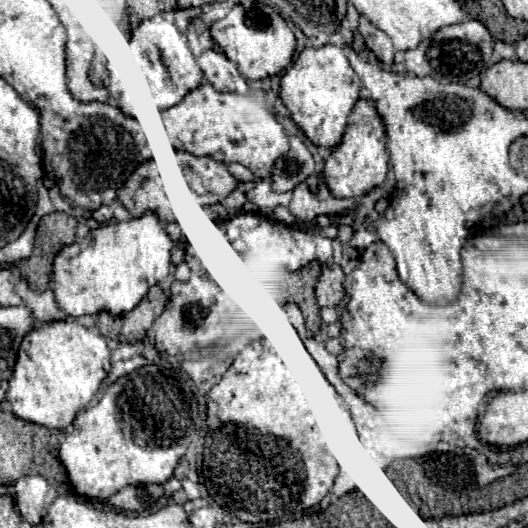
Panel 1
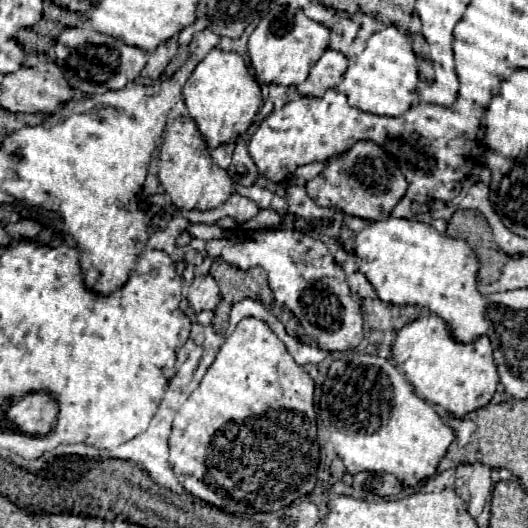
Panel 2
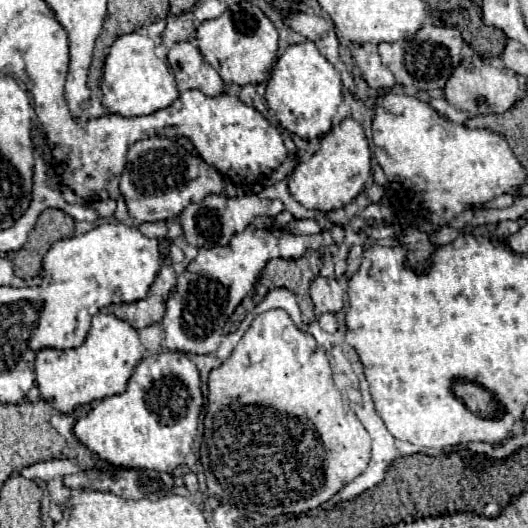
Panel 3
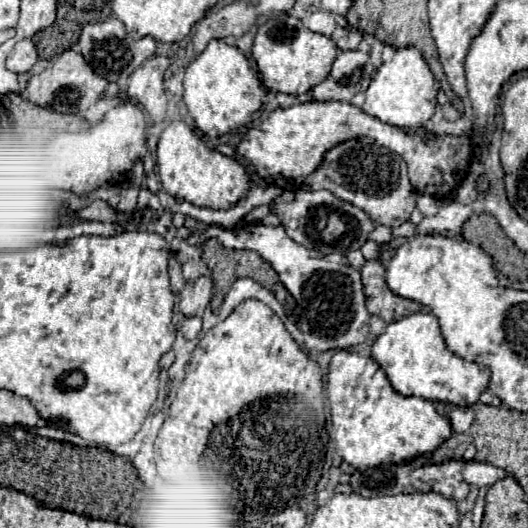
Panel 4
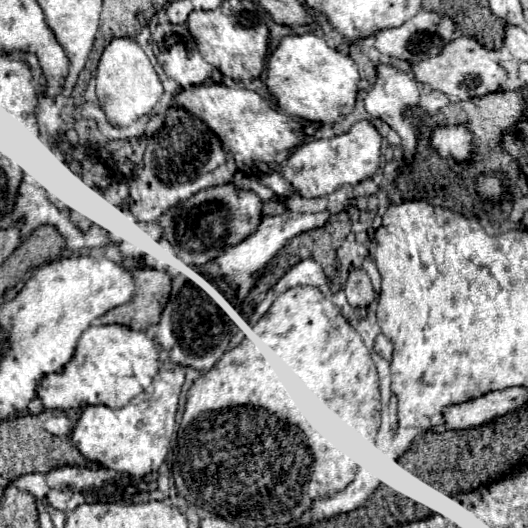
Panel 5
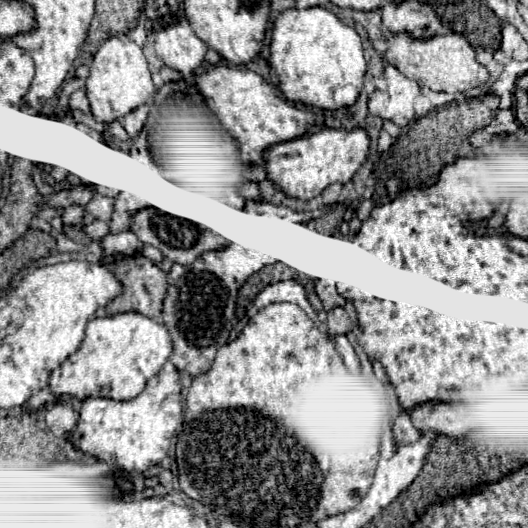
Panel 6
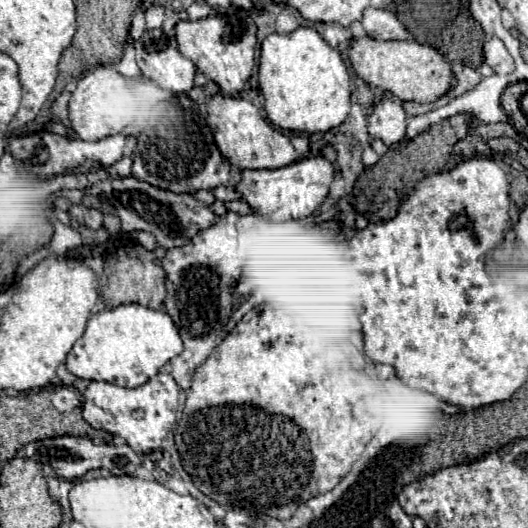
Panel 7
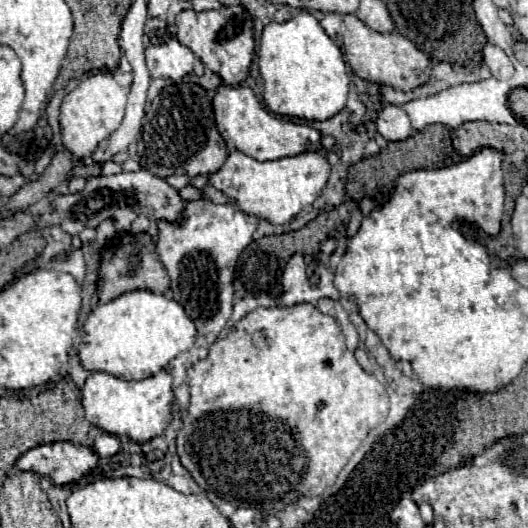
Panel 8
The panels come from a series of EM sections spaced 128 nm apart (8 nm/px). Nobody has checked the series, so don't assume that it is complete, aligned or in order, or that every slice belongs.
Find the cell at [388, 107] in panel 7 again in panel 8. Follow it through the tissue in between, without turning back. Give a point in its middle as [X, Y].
[394, 124]

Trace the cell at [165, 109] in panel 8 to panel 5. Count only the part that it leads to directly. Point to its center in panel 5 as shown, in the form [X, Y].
[187, 154]

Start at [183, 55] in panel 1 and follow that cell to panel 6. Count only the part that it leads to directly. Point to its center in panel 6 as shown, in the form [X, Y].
[120, 78]

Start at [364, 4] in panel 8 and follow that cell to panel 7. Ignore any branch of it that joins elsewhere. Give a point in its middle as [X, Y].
[381, 24]

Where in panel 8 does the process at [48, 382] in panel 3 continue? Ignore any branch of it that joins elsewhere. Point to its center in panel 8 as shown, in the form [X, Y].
[140, 334]

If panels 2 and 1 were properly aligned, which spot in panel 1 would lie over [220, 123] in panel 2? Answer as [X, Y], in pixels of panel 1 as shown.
[321, 114]

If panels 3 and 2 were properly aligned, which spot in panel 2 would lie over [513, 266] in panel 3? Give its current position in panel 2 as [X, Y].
[14, 266]

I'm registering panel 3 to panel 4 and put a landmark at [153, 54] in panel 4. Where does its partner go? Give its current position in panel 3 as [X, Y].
[374, 54]

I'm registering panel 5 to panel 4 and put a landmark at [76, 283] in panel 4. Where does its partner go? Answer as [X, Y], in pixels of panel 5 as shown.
[468, 268]

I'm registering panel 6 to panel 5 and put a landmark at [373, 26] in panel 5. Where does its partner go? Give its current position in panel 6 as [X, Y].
[379, 10]

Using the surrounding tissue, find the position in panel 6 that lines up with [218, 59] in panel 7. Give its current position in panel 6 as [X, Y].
[224, 29]

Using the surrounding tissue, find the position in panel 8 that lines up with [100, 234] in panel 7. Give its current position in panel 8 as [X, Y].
[98, 237]

